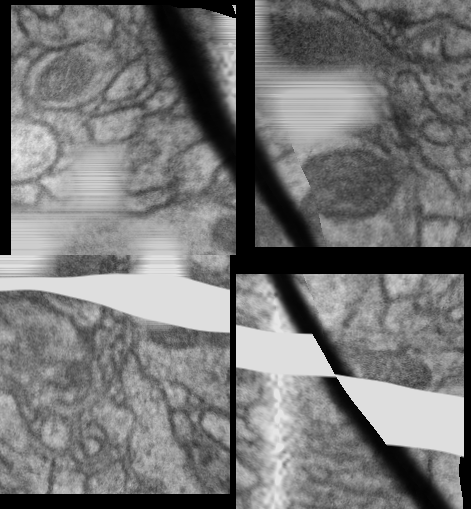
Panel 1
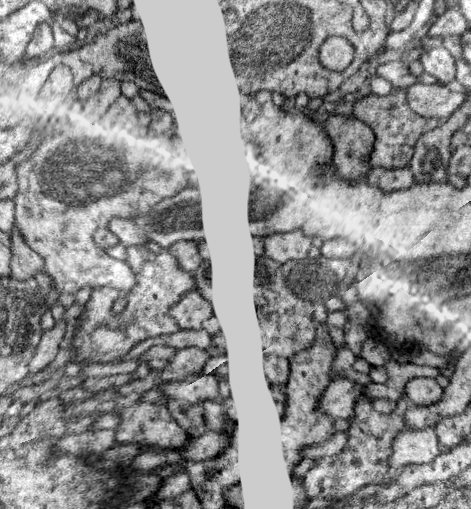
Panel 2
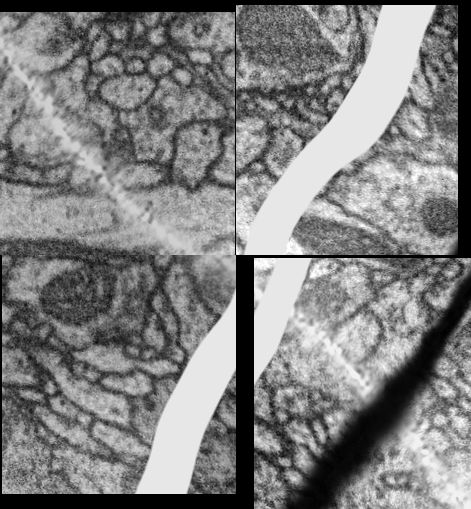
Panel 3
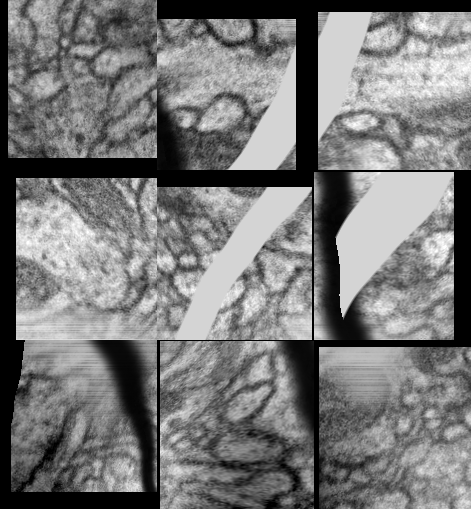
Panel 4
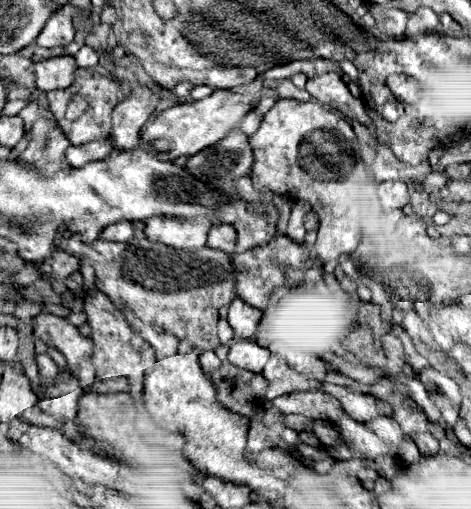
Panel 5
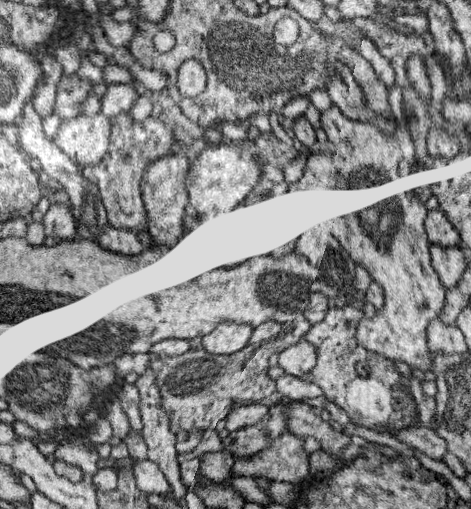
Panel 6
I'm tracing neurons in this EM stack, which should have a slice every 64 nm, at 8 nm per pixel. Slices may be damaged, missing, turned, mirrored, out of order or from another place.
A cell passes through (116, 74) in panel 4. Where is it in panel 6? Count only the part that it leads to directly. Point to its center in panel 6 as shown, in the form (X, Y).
(106, 479)

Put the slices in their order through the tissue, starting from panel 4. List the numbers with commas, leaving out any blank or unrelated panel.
4, 3, 6, 2, 1, 5

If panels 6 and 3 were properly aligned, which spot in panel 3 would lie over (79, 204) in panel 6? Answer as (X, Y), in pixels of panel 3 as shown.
(109, 141)

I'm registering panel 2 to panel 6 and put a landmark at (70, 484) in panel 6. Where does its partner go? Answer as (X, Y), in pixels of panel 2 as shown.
(429, 408)

